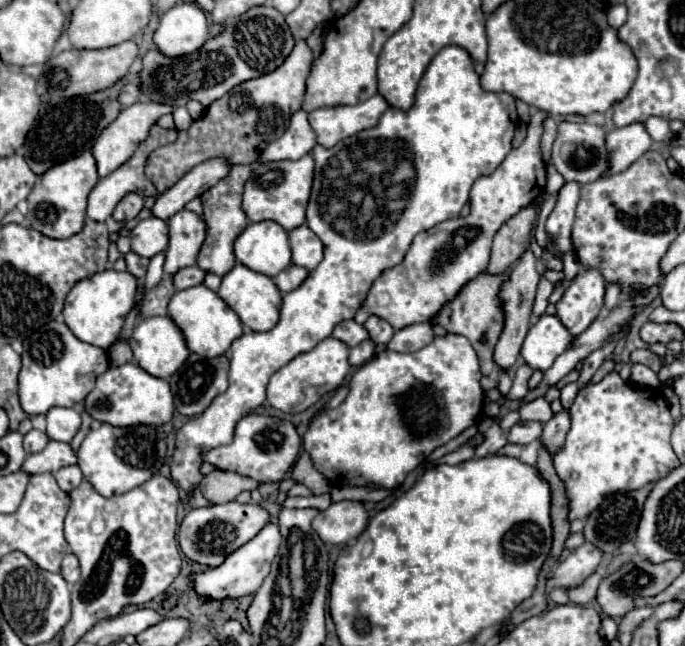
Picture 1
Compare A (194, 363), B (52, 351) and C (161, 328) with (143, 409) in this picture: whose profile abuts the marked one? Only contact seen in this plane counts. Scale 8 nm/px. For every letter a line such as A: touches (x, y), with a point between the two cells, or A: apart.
A: touches (173, 396)
B: touches (95, 383)
C: touches (147, 371)

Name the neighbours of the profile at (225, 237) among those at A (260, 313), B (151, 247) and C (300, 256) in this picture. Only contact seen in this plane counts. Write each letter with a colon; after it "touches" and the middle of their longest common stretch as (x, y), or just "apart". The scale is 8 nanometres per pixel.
A: touches (230, 270)
B: apart
C: apart

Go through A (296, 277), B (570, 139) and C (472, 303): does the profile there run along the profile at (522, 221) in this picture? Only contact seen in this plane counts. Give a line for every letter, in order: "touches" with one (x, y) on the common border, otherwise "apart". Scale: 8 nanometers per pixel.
A: apart
B: apart
C: touches (494, 274)

